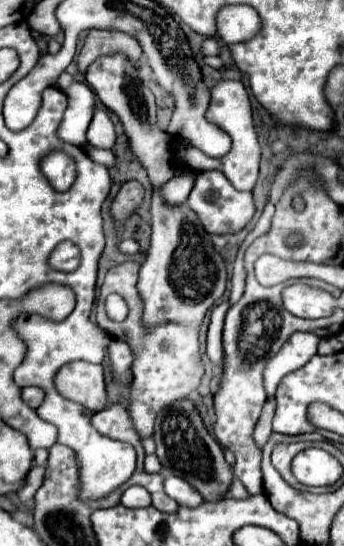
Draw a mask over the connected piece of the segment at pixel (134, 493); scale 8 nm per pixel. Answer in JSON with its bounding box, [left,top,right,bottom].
[121,485,151,507]

